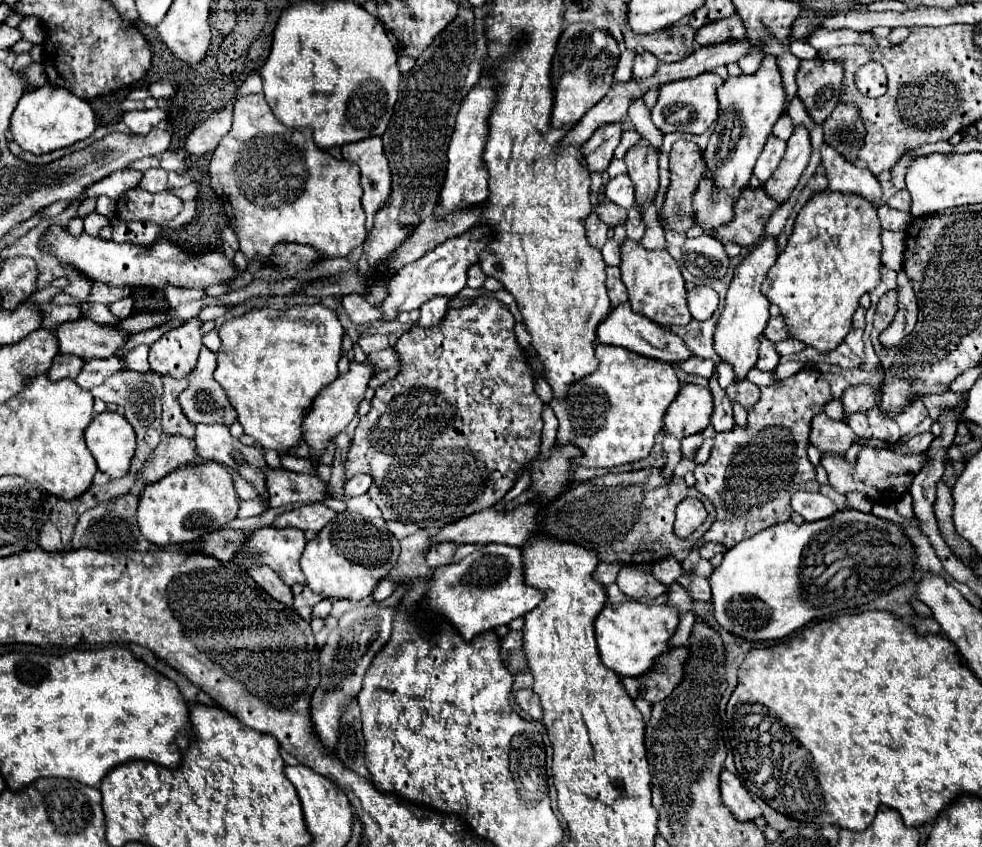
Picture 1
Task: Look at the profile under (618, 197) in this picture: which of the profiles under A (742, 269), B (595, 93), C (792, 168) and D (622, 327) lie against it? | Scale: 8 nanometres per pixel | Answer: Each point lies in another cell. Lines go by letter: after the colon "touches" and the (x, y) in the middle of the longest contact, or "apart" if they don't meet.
A: apart
B: apart
C: apart
D: apart

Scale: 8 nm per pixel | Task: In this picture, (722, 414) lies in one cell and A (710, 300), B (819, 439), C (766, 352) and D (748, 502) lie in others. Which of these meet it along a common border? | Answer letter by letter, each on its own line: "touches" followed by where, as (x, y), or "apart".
A: apart
B: apart
C: apart
D: touches (727, 431)

